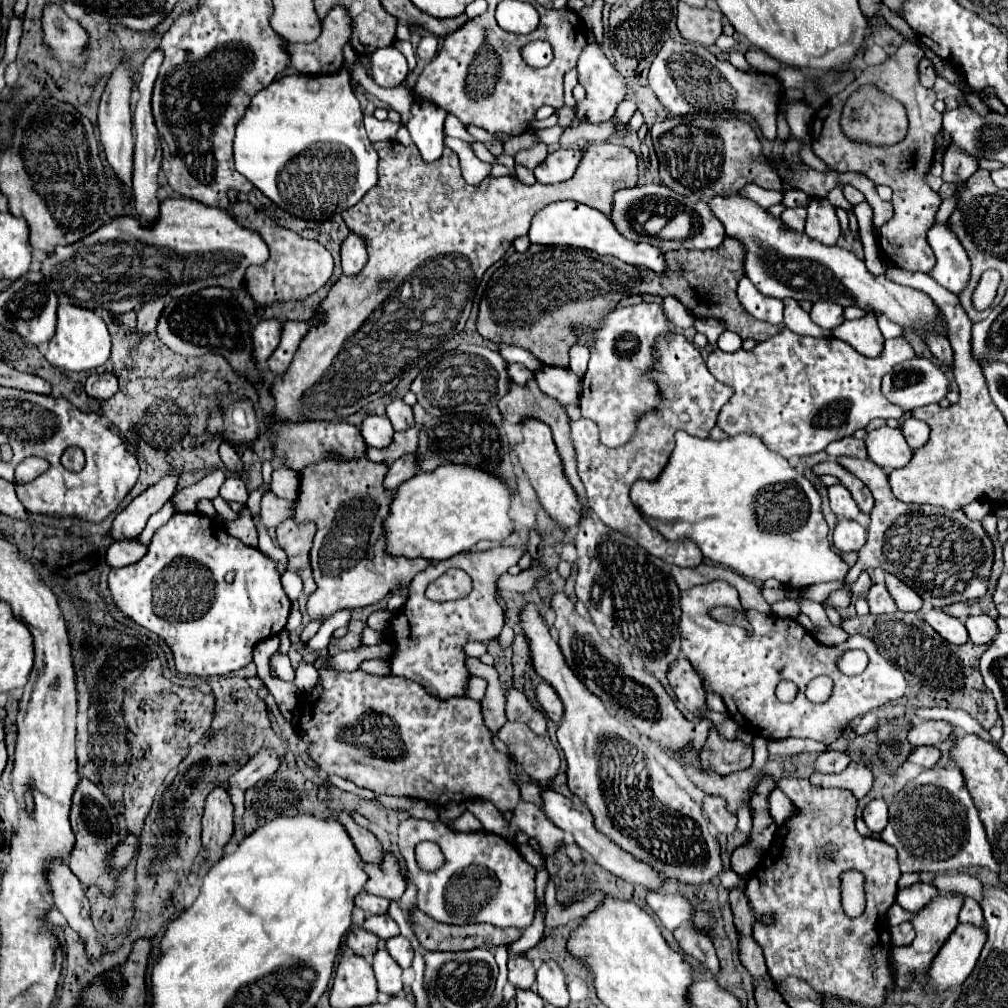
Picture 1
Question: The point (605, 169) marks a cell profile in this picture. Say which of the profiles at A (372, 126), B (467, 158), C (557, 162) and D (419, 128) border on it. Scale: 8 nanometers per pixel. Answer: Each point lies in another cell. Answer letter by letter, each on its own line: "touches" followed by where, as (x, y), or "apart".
A: touches (384, 140)
B: touches (461, 169)
C: touches (568, 178)
D: touches (426, 160)

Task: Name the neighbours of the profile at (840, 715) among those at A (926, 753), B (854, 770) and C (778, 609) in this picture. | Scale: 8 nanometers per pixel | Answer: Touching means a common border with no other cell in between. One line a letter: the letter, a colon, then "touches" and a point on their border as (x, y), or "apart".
A: apart
B: apart
C: touches (782, 618)

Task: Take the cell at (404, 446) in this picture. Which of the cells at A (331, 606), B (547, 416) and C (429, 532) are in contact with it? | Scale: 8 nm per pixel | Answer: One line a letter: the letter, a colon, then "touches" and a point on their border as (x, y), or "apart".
A: touches (376, 461)
B: apart
C: touches (401, 456)

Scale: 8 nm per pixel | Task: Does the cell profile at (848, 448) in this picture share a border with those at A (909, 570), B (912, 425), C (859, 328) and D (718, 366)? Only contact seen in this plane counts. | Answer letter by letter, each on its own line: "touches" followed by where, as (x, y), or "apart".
A: touches (853, 457)
B: apart
C: apart
D: touches (837, 440)

